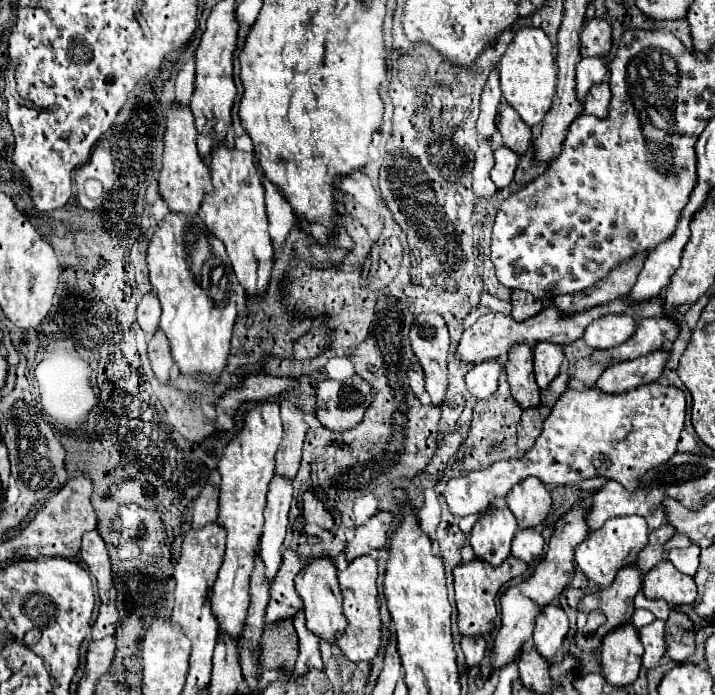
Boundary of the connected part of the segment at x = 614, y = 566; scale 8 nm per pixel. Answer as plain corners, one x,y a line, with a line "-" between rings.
619,516
619,518
609,518
603,528
597,532
589,534
579,548
575,550
575,562
581,568
581,572
593,580
599,588
607,588
613,584
617,572
637,560
637,554
645,548
649,536
649,528
641,516

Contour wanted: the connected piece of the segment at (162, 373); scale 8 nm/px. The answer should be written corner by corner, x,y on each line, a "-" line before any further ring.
157,330
153,334
153,338
149,340
149,360
151,360
155,376
161,382
169,382
169,370
171,370
173,358
171,358
169,340
167,340
167,336
161,330

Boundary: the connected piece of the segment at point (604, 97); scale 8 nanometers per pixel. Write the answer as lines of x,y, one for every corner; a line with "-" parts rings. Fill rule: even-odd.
605,80
595,84
583,100
583,112
593,114
597,118
605,118
609,112
609,96
611,96
611,92
609,92
609,84

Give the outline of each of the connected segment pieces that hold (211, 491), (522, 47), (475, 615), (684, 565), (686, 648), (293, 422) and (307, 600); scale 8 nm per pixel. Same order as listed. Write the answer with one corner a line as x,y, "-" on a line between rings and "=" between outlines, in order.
213,470
207,484
201,488
199,498
193,506
193,528
203,528
205,522
217,520
217,508
219,508
219,488
211,482
219,482
219,472
=
525,26
515,32
513,42
507,46
505,54
499,62
499,76
501,76
501,92
503,98
515,108
521,120
529,126
541,122
545,112
551,108
551,100
555,96
555,82
557,82
557,64
553,56
553,44
541,28
=
509,556
505,564
493,568
489,562
481,558
473,558
471,562
459,564
453,570
455,576
455,604
457,604
457,624
463,636
481,636
485,632
493,630
493,622
497,618
497,606
495,606
495,596
501,590
505,582
509,582
515,576
521,576
527,570
527,564
515,556
=
691,544
687,548
677,548
677,550
671,550
667,554
667,560
673,562
673,566
687,574
687,576
695,576
697,568
699,568
699,546
697,544
=
671,610
665,622
665,658
683,662
695,652
695,626
683,612
=
289,400
281,402
281,418
283,418
283,440
277,450
275,472
293,480
299,470
301,448
303,448
303,440
305,440
309,426
303,420
301,406
297,406
295,402
289,402
=
311,558
305,568
295,578
295,588
299,598
303,600
303,610
307,616
307,628
313,630
319,638
325,638
333,644
333,636
345,628
345,616
341,612
341,590
337,584
337,568
331,558

